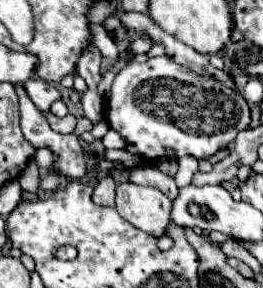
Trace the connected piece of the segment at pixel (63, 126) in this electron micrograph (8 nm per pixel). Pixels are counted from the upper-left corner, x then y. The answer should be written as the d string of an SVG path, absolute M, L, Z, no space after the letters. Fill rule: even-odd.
M47 113L45 115L51 129L55 129L57 133L73 133L75 131L75 123L77 123L77 117L75 115L65 115L65 117L55 117L53 113Z

